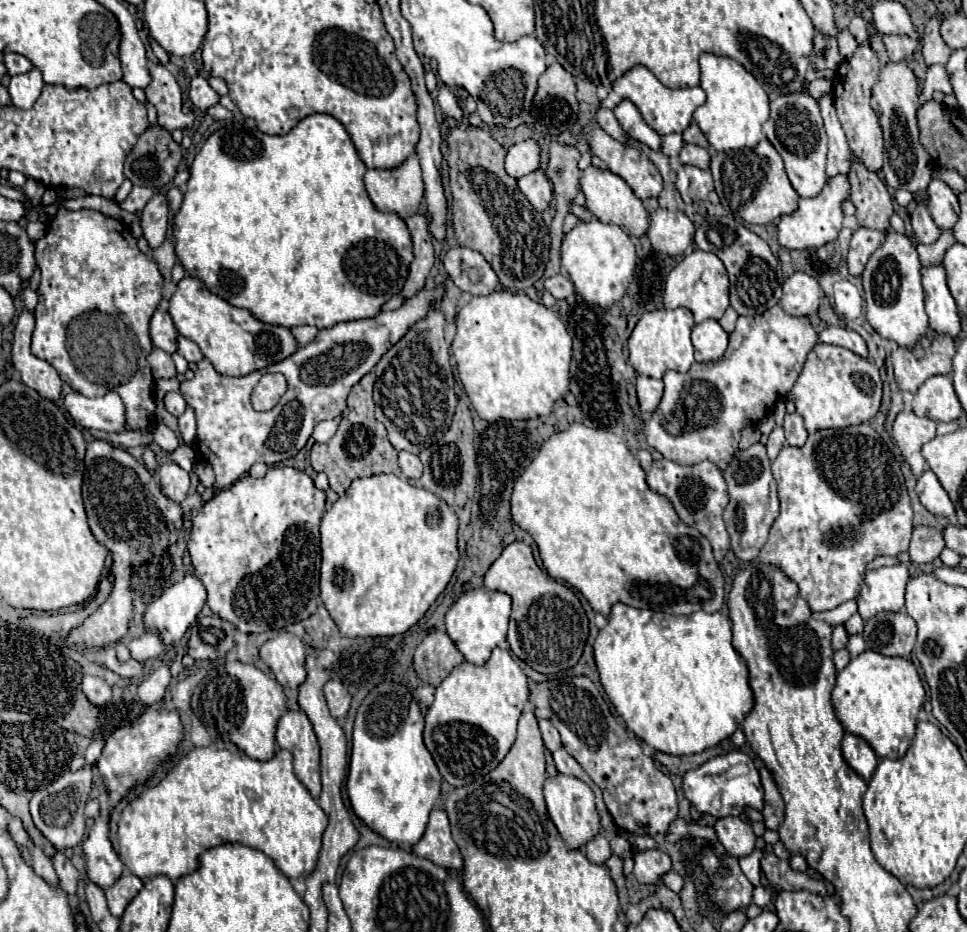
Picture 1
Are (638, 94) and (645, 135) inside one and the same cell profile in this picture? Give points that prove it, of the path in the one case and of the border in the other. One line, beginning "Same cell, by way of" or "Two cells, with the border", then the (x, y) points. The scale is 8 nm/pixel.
Two cells, with the border (613, 110), (622, 99), (629, 99), (640, 110), (642, 119), (658, 135), (663, 136)

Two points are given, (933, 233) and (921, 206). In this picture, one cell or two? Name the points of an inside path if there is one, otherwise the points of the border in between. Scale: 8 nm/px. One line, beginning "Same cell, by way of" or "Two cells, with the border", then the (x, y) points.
Same cell, by way of (925, 220)

